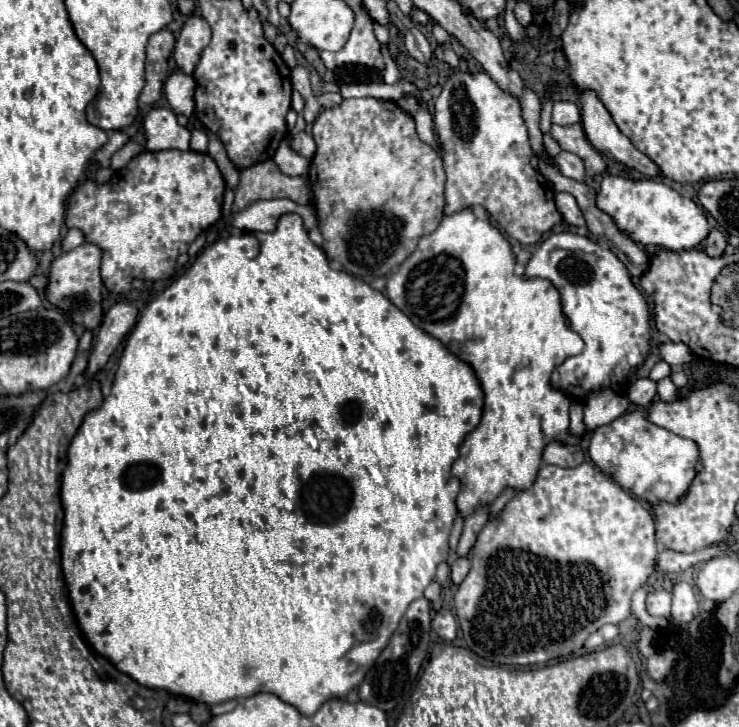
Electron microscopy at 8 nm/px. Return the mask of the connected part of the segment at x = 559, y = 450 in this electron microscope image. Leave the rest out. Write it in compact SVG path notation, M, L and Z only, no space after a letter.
M557 441L549 443L549 447L543 453L543 463L549 465L559 465L559 467L577 467L579 463L585 461L585 455L581 447L567 447Z

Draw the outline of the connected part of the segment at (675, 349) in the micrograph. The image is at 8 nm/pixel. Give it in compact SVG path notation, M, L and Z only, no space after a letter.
M663 343L659 351L661 351L661 359L667 361L669 365L685 365L693 361L691 349L683 343Z

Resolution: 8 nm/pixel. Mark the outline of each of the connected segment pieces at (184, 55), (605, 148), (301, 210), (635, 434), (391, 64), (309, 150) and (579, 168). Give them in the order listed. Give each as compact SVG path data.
M191 15L187 19L187 23L183 25L179 39L175 43L175 49L173 49L175 65L183 73L193 75L197 61L199 61L199 55L201 55L203 47L207 47L209 39L211 39L209 23L201 15Z
M577 91L577 93L579 93L581 103L583 103L583 111L581 111L581 115L583 115L583 129L585 129L585 135L587 135L589 143L591 143L601 155L605 155L607 159L613 159L613 161L623 163L623 165L627 165L627 167L631 167L631 169L637 169L637 171L643 173L645 177L651 177L651 179L661 177L659 167L657 167L645 153L641 153L639 149L635 149L633 143L617 129L617 125L613 123L609 111L607 111L605 105L597 99L597 95L595 95L593 91Z
M271 199L271 201L255 201L247 205L243 211L231 213L231 227L249 231L249 233L273 231L277 225L277 219L285 213L301 215L307 229L313 229L317 225L313 207L303 207L289 199Z
M647 409L625 413L613 423L595 429L587 453L603 475L609 475L619 487L647 501L647 505L657 505L659 501L679 503L693 483L695 463L699 459L695 441L651 423L647 419Z
M383 47L381 49L383 51L383 57L385 57L385 75L383 75L383 81L385 83L389 83L389 85L393 85L393 83L397 83L401 77L403 77L403 73L401 73L401 69L397 67L397 63L389 57L389 53L387 53L387 47Z
M301 131L301 133L291 133L291 135L289 135L289 145L291 145L291 149L293 149L295 153L299 153L299 155L303 155L303 157L307 157L307 159L311 159L313 153L315 153L315 141L313 141L313 137L311 137L309 133L305 133L305 131Z
M561 151L557 157L555 157L555 165L559 167L559 171L569 177L569 179L575 179L579 183L585 181L585 169L583 169L583 161L573 155L573 153L567 153L567 151Z

